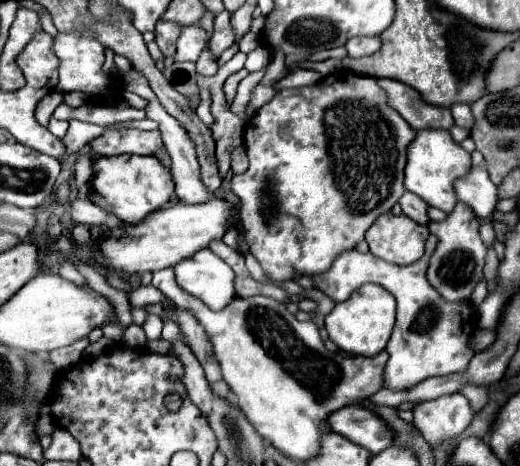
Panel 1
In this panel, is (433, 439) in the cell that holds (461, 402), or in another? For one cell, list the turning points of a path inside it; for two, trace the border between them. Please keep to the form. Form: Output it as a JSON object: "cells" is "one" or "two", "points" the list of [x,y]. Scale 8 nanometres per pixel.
{"cells":"one","points":[[448,408]]}

